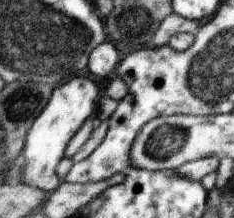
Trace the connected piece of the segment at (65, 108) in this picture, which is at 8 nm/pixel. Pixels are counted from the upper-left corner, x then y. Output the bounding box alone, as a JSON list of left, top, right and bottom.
[20,76,99,194]

